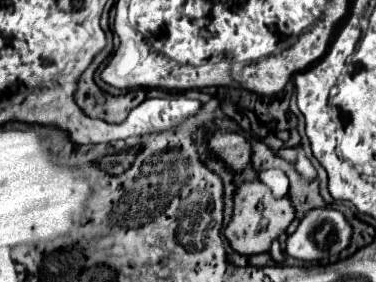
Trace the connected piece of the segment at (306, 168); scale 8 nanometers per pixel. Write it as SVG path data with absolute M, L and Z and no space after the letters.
M299 145L299 147L295 147L295 151L297 151L297 159L293 161L295 171L297 171L305 181L315 181L315 179L317 179L317 171L315 171L315 167L311 165L311 161L305 157L303 147Z

